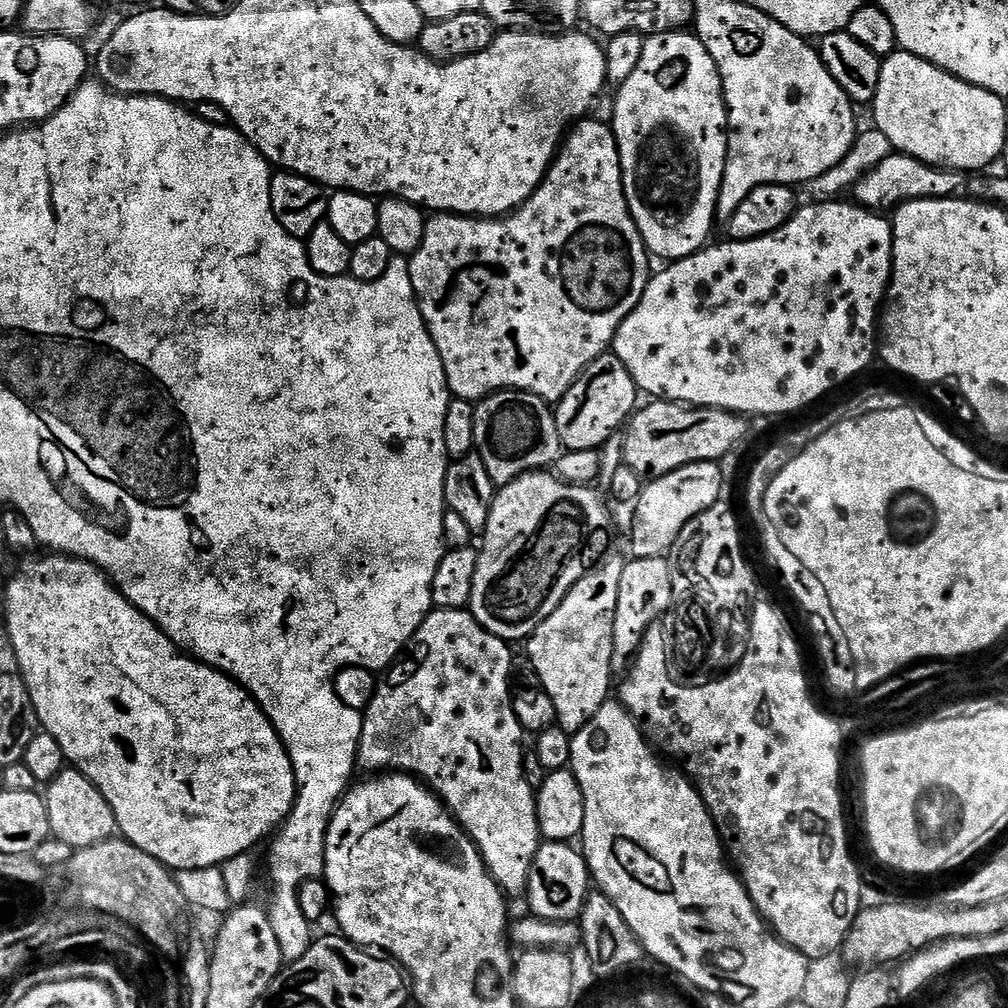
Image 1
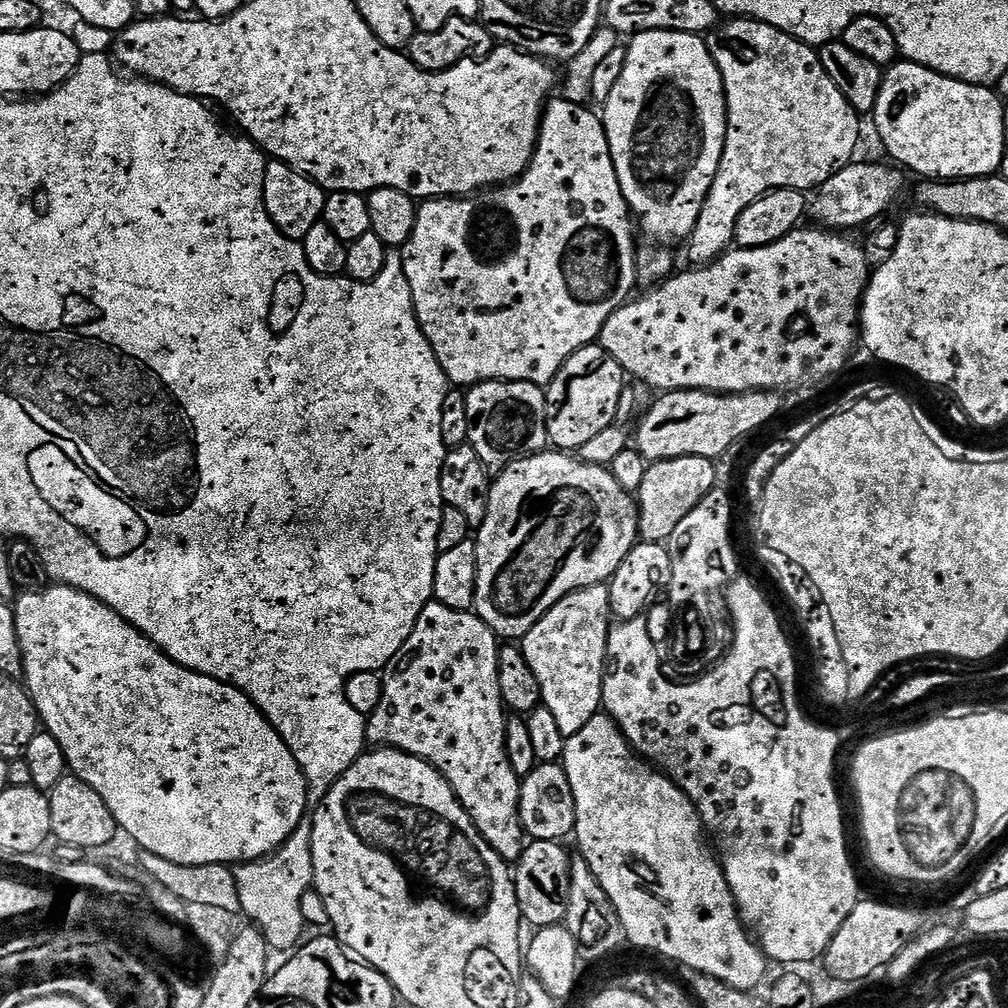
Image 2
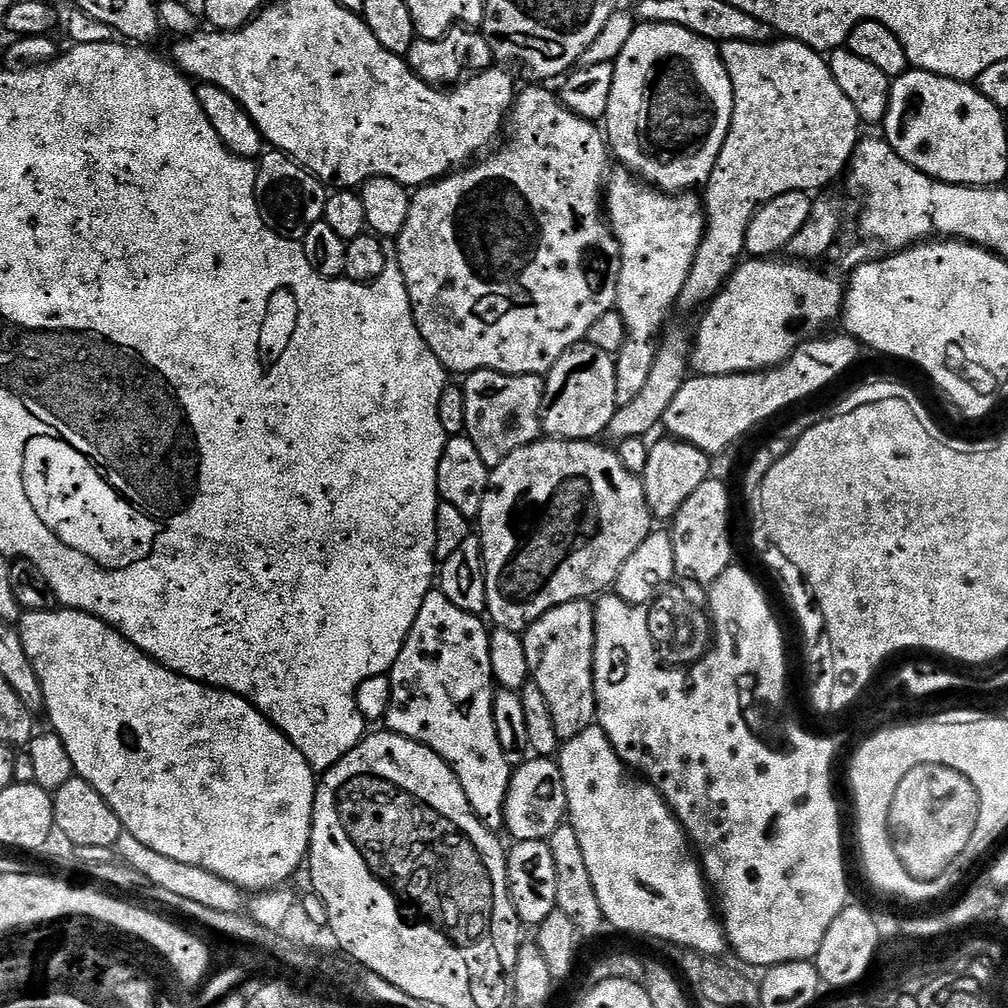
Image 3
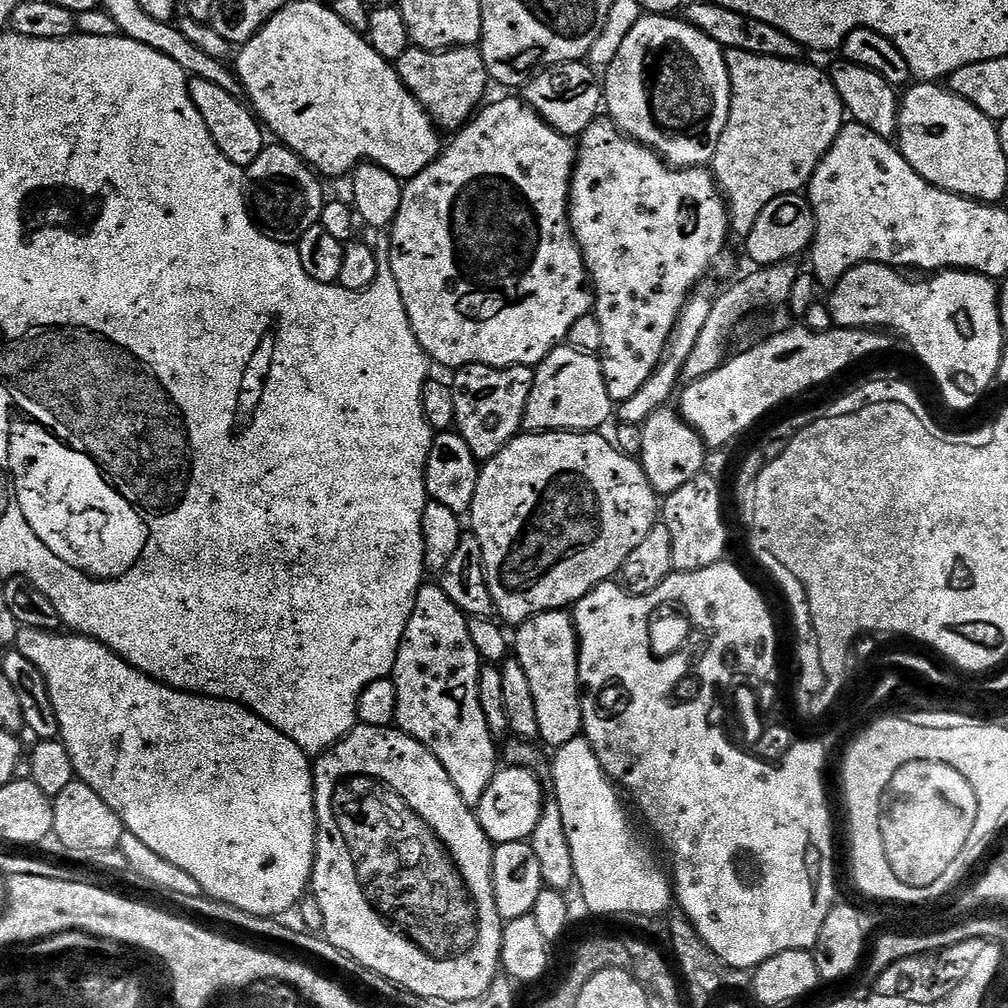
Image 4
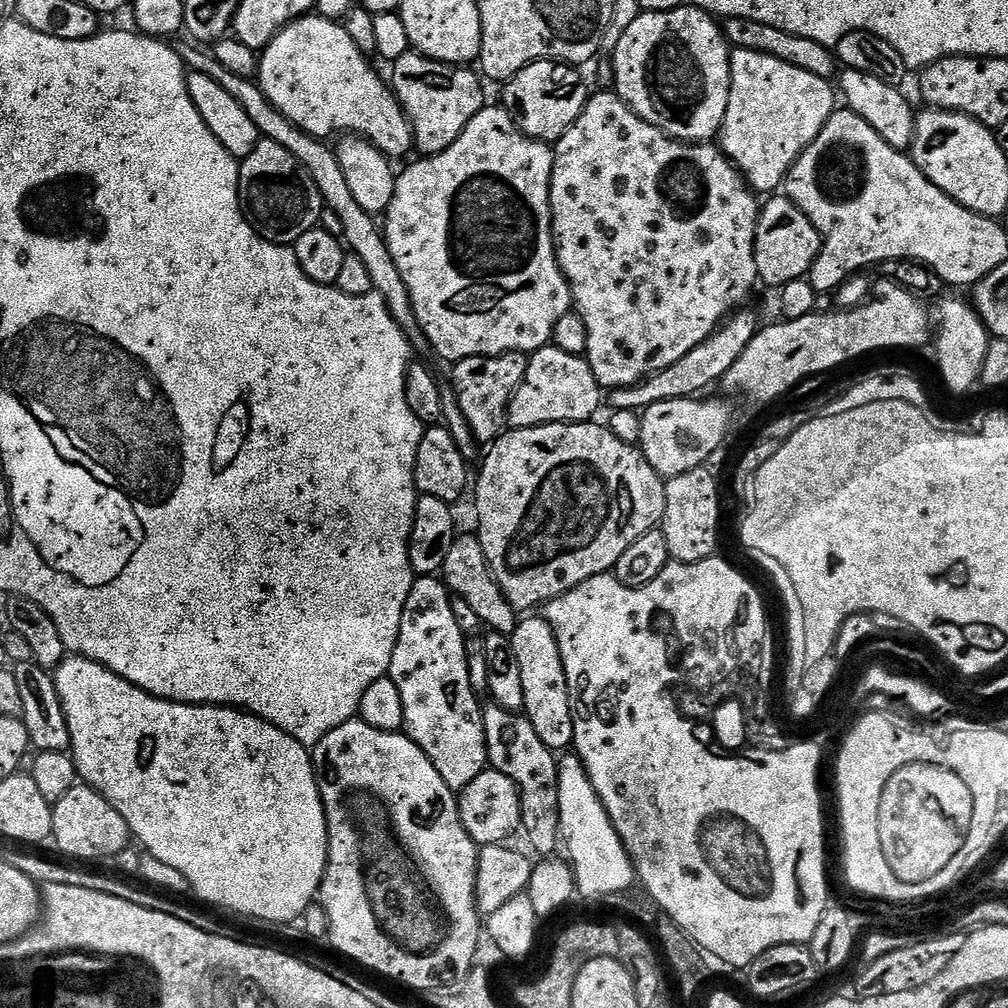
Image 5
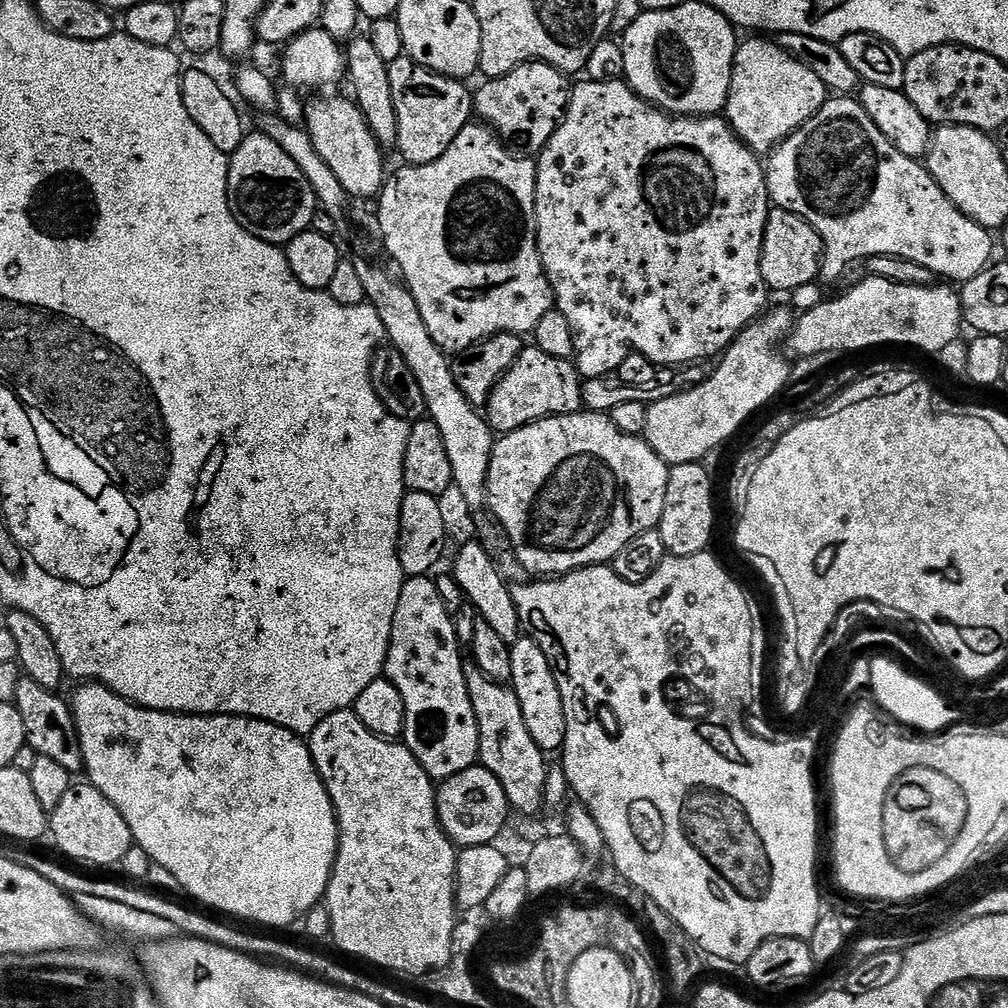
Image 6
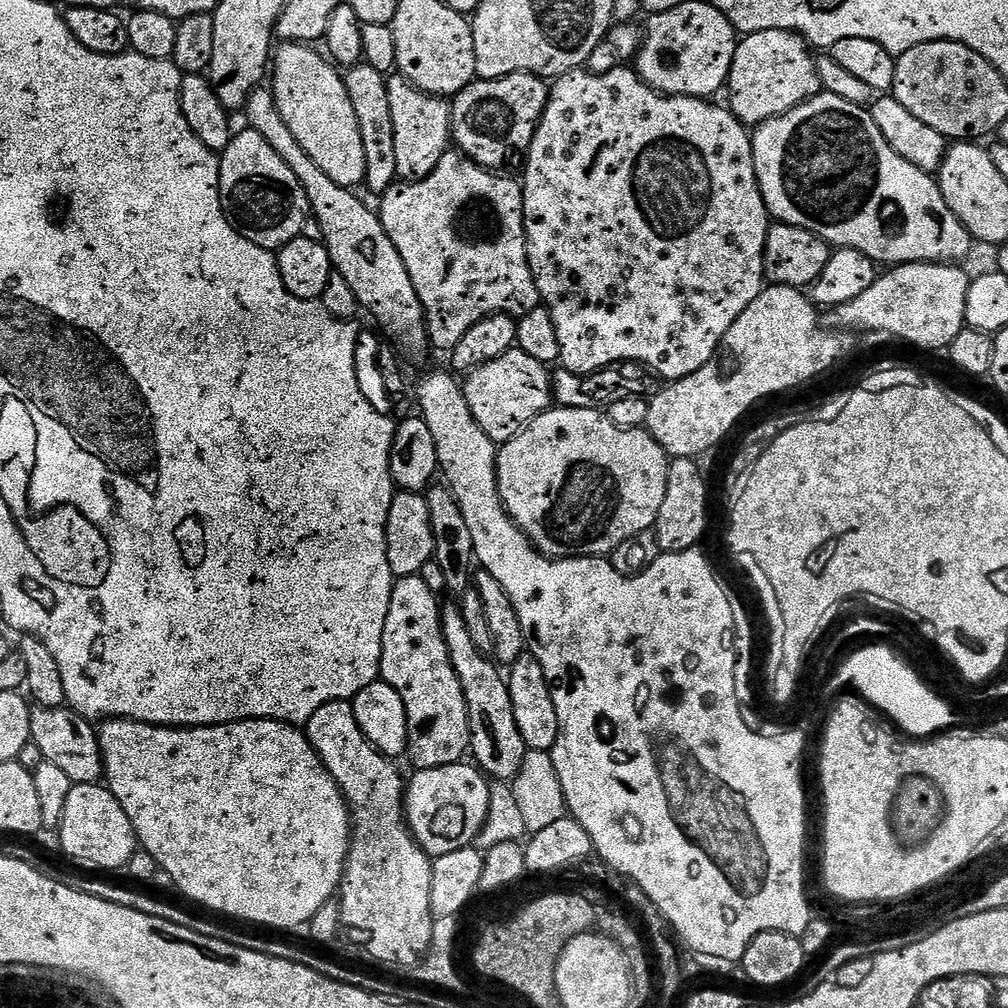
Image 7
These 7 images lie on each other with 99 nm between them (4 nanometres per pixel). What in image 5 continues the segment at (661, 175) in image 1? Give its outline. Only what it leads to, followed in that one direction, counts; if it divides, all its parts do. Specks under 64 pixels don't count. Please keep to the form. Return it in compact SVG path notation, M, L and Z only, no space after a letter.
M681 6L669 12L641 12L640 16L636 17L634 22L627 27L617 48L611 52L610 60L612 60L612 72L616 75L616 85L614 85L616 95L631 106L634 114L638 114L643 120L650 122L650 126L662 130L667 136L671 136L673 140L682 140L690 144L712 142L719 137L720 128L726 118L726 106L730 98L730 62L732 57L730 55L730 45L724 38L723 27L708 13L691 6Z

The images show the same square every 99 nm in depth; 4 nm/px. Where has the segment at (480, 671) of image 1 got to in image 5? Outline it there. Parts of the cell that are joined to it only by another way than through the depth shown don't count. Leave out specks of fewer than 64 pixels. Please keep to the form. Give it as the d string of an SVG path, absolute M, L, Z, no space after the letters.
M417 575L412 581L410 598L402 610L402 626L398 630L398 642L394 646L394 658L388 667L388 676L398 686L404 707L404 728L407 736L434 762L434 770L442 774L442 782L453 790L470 786L478 774L489 767L488 747L484 733L482 704L476 701L472 689L472 672L468 669L468 648L463 630L454 619L452 596L447 584L439 575Z

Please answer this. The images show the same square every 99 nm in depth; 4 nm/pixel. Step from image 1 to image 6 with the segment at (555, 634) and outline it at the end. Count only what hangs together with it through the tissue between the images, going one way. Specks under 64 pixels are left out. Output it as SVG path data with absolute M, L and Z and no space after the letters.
M521 638L512 645L510 670L510 687L518 698L518 706L522 706L522 718L526 718L526 730L530 730L530 738L534 738L536 745L546 754L559 753L566 738L566 714L552 663L536 640Z

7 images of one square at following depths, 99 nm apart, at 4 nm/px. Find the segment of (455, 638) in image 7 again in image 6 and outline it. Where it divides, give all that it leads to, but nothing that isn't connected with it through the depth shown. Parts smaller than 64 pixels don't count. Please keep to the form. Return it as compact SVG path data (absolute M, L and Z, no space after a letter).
M471 662L465 663L464 677L466 686L470 694L472 709L478 722L480 731L480 758L479 763L485 768L489 768L502 782L502 790L506 790L506 798L513 809L521 817L535 817L540 811L539 808L545 807L544 790L546 788L546 774L550 764L546 762L546 753L530 738L530 730L526 730L526 718L522 718L522 706L518 706L518 698L515 692L507 683L499 680L491 680L488 676L483 676L478 665Z

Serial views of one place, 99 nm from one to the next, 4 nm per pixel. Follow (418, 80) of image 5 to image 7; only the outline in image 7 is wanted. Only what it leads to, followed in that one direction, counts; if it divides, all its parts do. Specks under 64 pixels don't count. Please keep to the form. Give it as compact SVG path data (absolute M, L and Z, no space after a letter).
M388 76L390 110L394 114L394 151L397 177L405 184L417 184L425 180L442 162L450 150L452 139L452 110L443 96L432 96L413 86L405 76Z

